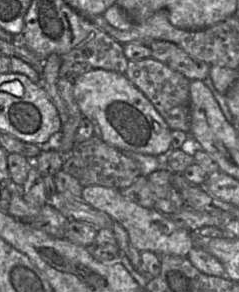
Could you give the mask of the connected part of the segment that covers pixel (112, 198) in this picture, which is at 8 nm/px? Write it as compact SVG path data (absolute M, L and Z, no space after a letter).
M90 185L82 188L81 198L97 210L107 213L128 233L131 243L140 252L151 251L157 255L176 255L187 257L194 247L191 231L179 227L166 215L154 208L145 208L121 195L120 190L111 187Z

